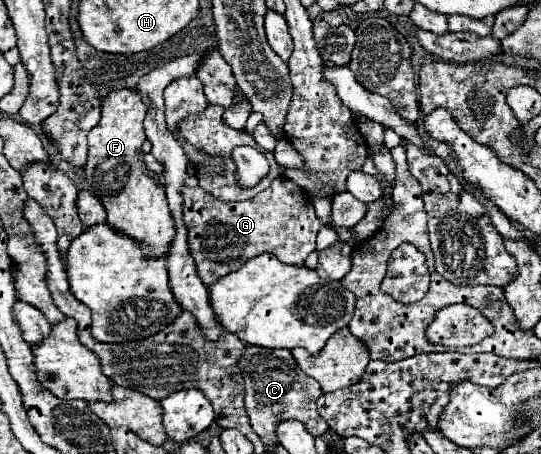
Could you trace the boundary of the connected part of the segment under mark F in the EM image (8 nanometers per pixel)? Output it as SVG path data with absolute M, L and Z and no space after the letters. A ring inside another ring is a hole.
M123 89L111 91L101 103L101 121L87 135L89 137L89 157L85 163L87 189L95 193L105 211L107 223L111 227L137 243L141 243L149 259L167 257L169 247L175 239L175 221L169 211L165 187L145 169L141 145L145 141L143 119L147 107L139 99L137 91Z

